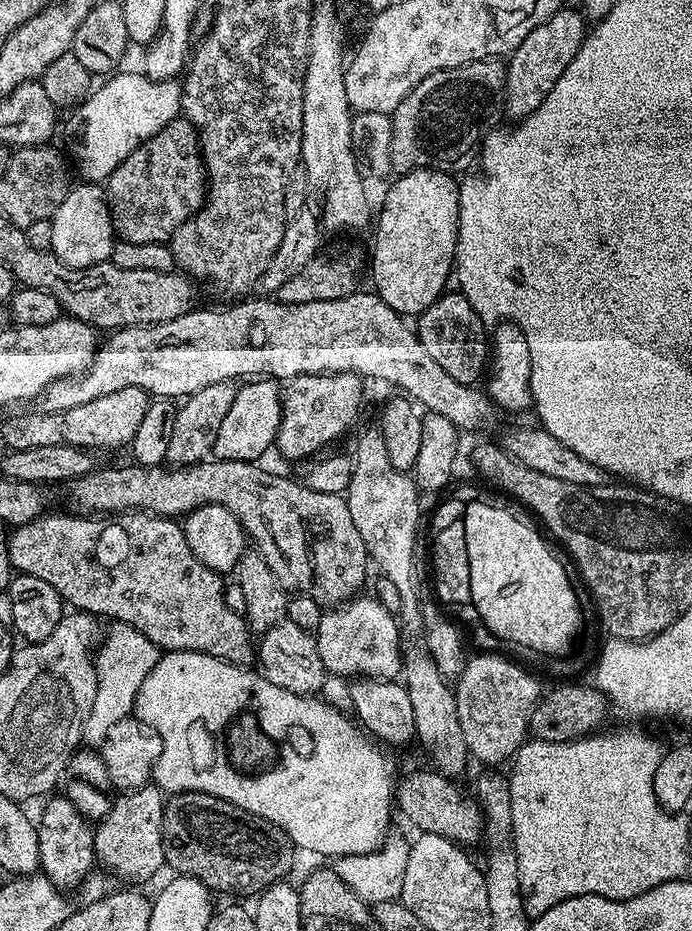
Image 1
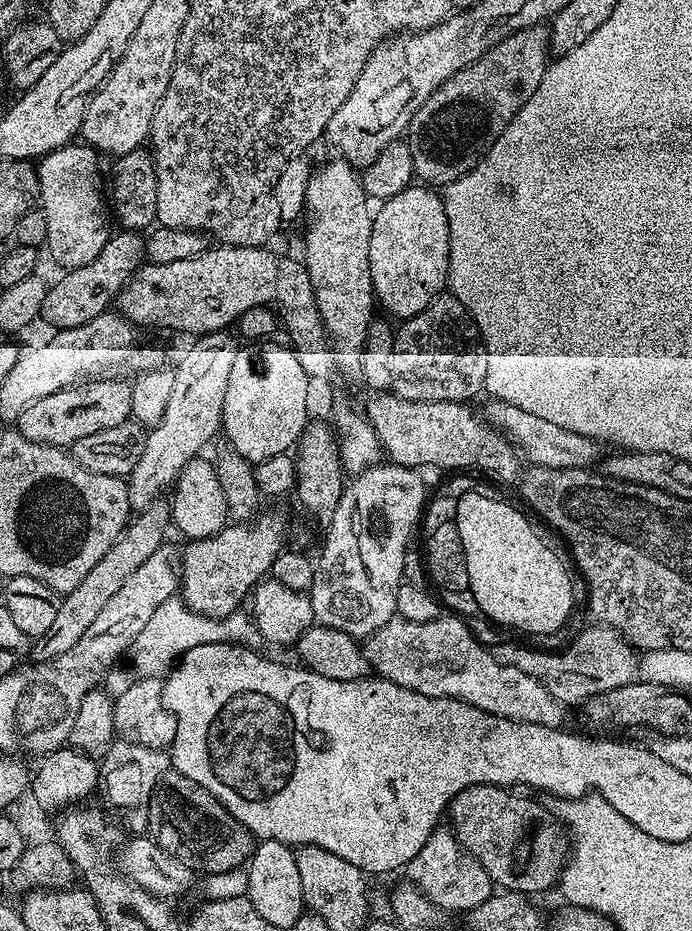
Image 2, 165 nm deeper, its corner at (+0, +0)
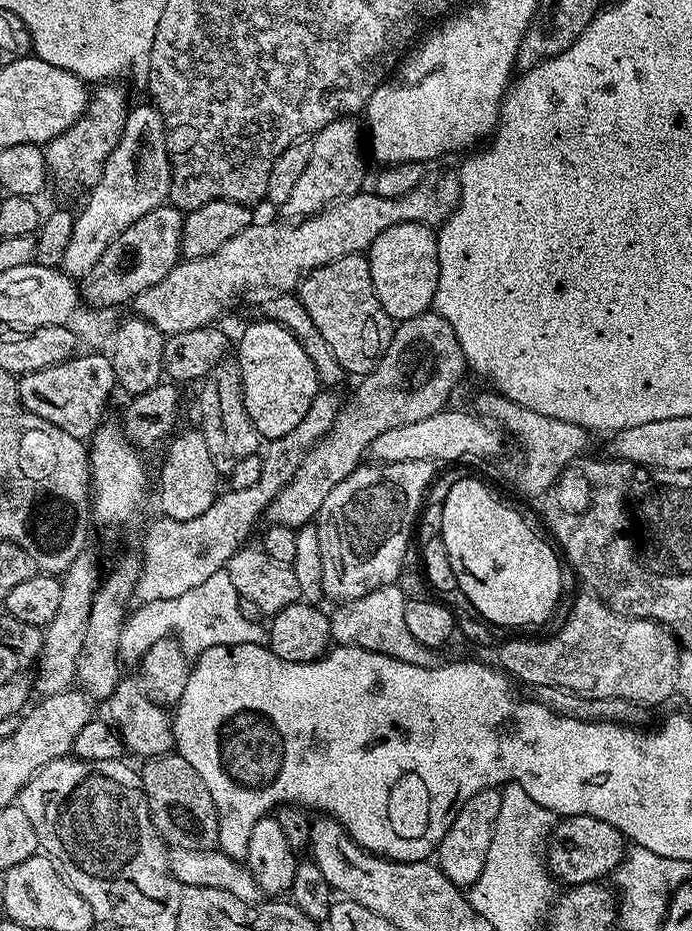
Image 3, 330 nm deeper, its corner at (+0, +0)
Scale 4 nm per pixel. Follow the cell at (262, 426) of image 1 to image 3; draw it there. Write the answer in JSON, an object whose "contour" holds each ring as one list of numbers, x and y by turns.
{"contour":[[261,318,241,334,238,363,250,422,254,422,265,441,281,440,302,422,302,418,306,418,310,402,314,402,316,393,321,391,320,376,310,354,302,350,298,338,278,321]]}

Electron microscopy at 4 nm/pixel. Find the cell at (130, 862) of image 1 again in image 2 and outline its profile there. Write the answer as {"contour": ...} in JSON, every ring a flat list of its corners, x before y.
{"contour":[[127,738,113,740,110,750,102,757,102,763,100,764,100,775,102,779,98,788,101,793,104,791,105,802,103,801,103,803,109,809,112,807,120,815,120,820,129,828,129,833,144,834,149,831,148,803,152,801,152,792,155,790,157,782,162,779,165,772,169,771,169,768,170,756,167,751,159,748,147,748,141,744,137,744,135,740]]}

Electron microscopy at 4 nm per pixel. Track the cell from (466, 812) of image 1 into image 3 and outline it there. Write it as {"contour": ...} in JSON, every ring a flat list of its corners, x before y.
{"contour":[[565,816,555,825,547,845,546,857,549,872,557,881,565,880,565,885,594,884,611,877,626,855,626,838,610,822,602,822,589,816]]}

